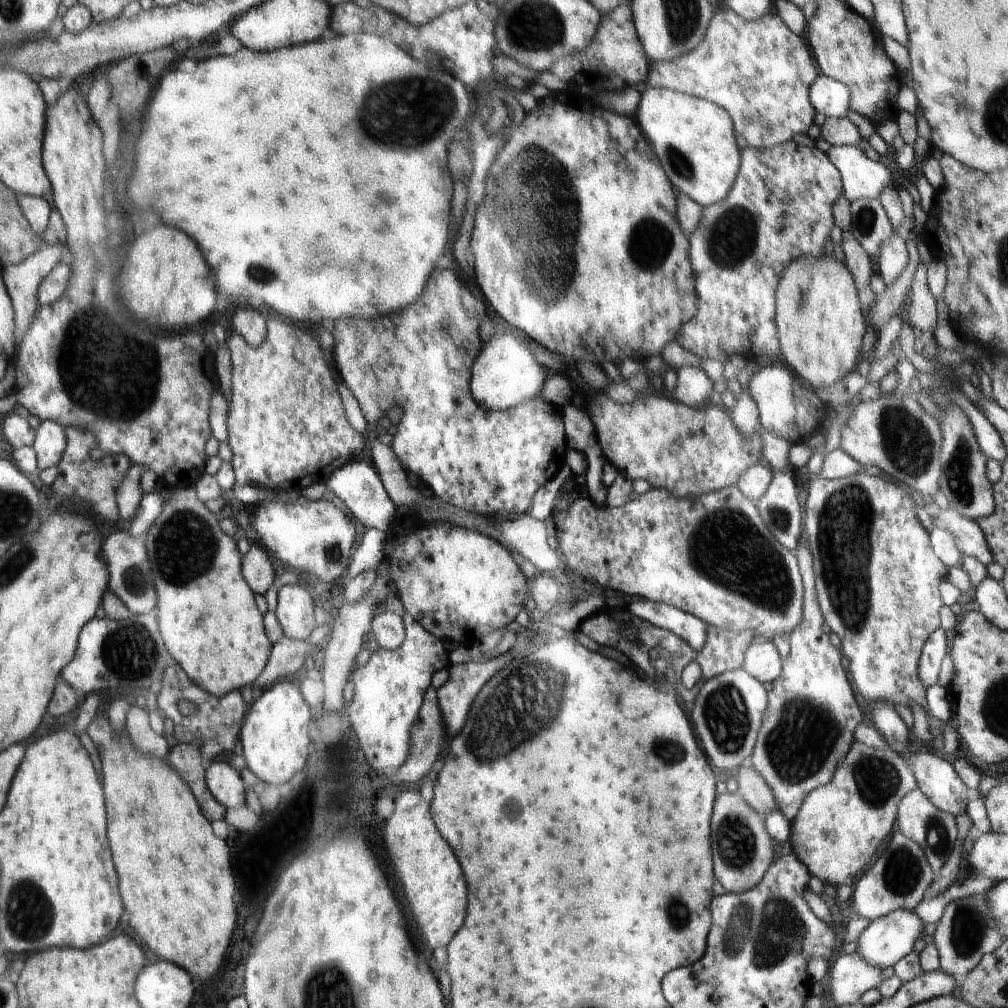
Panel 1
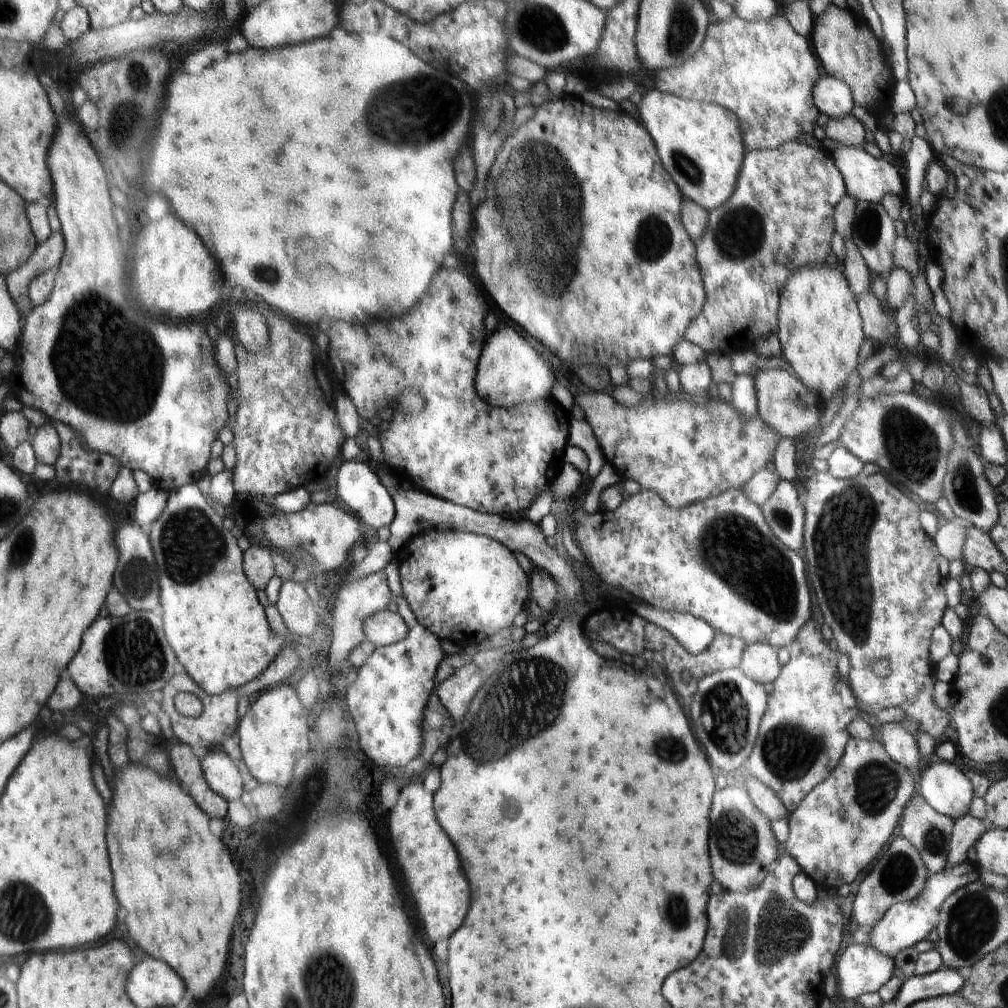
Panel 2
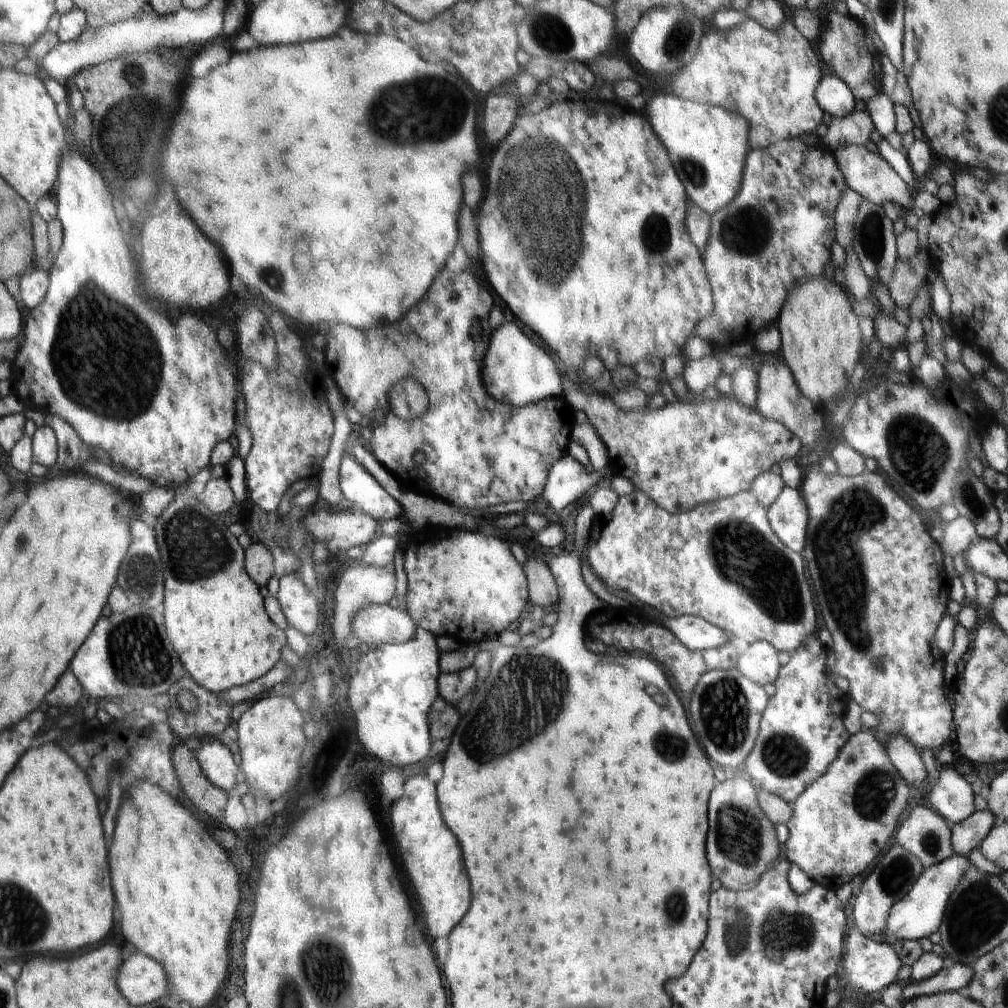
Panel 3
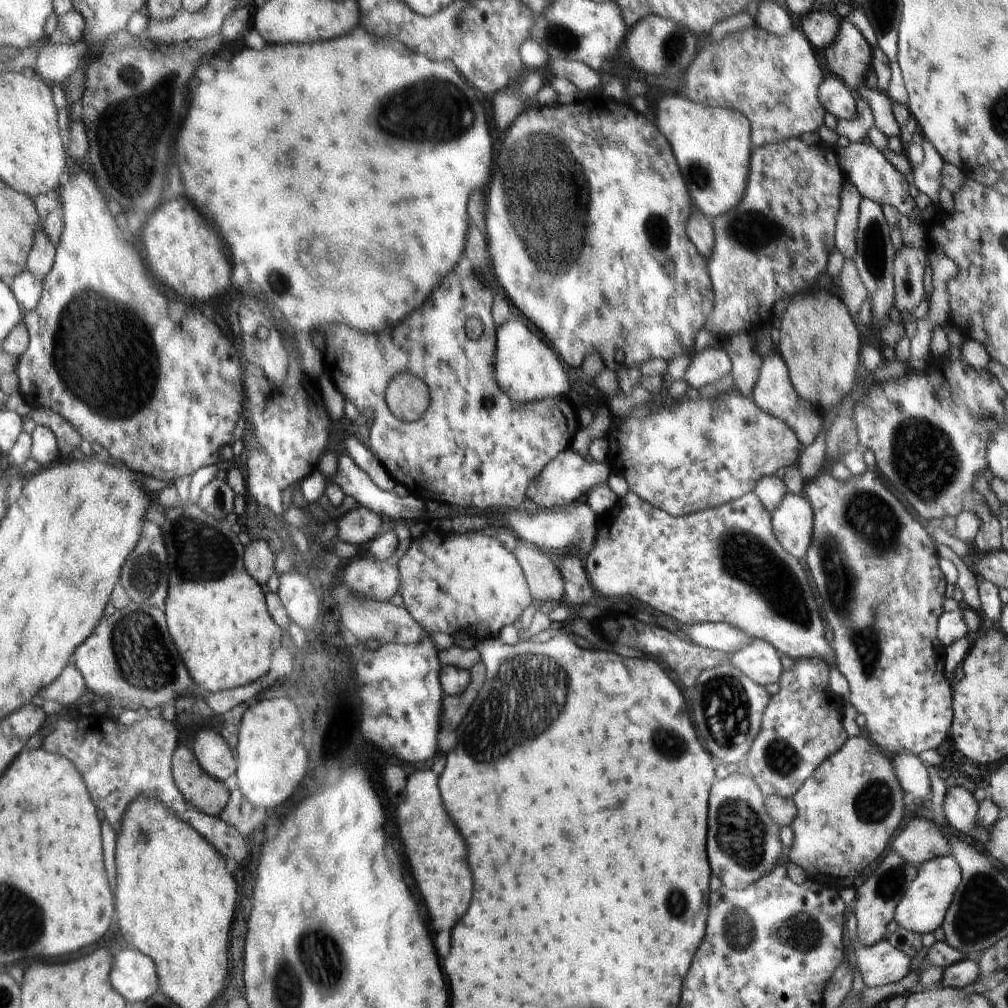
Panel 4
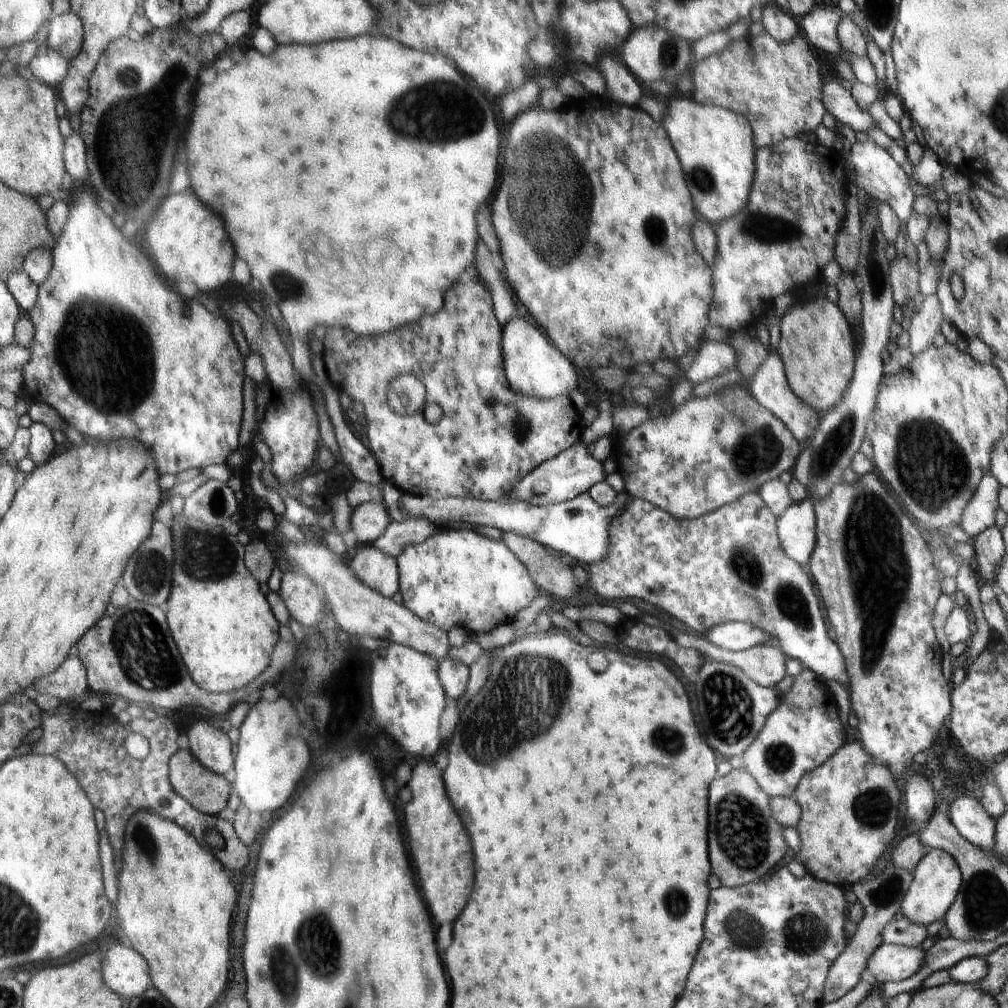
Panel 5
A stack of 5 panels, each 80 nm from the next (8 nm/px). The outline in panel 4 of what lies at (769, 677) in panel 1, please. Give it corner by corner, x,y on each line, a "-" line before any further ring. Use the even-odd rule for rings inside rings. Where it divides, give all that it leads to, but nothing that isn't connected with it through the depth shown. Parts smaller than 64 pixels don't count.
755,639
740,652
736,650
731,654
729,662
762,686
777,682
783,671
781,654
772,644
762,639

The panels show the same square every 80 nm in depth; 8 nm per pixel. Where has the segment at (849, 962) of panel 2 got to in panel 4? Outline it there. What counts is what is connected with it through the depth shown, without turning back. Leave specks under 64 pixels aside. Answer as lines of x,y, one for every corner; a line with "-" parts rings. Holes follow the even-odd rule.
850,911
845,922
847,938
854,944
856,968
866,987
883,987
900,982
907,974
911,956
892,946
886,939
876,944
862,944
858,938
857,920

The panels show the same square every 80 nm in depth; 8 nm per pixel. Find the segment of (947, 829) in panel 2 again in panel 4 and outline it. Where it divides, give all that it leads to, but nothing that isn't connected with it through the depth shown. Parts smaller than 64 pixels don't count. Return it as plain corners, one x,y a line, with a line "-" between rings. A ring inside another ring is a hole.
922,814
910,819
891,845
892,850
915,865
951,854
951,846
943,830
932,818

